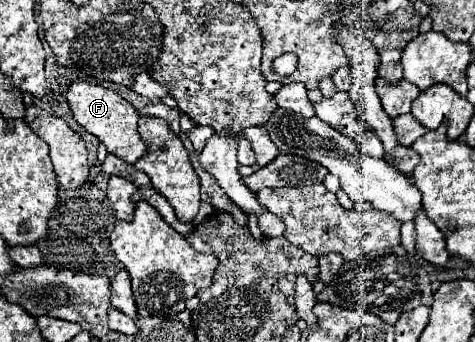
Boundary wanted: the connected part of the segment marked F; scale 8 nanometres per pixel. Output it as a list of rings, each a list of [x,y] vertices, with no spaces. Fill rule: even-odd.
[[[73,82],[67,92],[67,102],[71,106],[73,118],[91,134],[95,134],[109,150],[109,154],[119,156],[121,160],[135,164],[145,152],[147,146],[137,134],[137,120],[139,112],[129,104],[125,98],[121,98],[117,92],[111,88],[103,88],[99,84],[89,84],[89,82]]]

